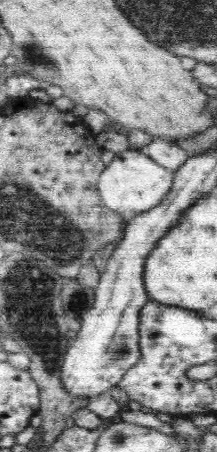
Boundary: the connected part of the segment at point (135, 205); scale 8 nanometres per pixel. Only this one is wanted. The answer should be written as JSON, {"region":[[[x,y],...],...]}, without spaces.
{"region":[[[137,149],[121,151],[119,154],[116,154],[113,160],[101,172],[98,179],[97,193],[100,194],[100,200],[104,207],[116,211],[118,214],[121,214],[121,217],[125,221],[128,221],[136,214],[149,211],[149,209],[153,209],[153,207],[159,205],[172,188],[173,177],[175,177],[174,171],[159,165],[151,157],[143,155]]]}

